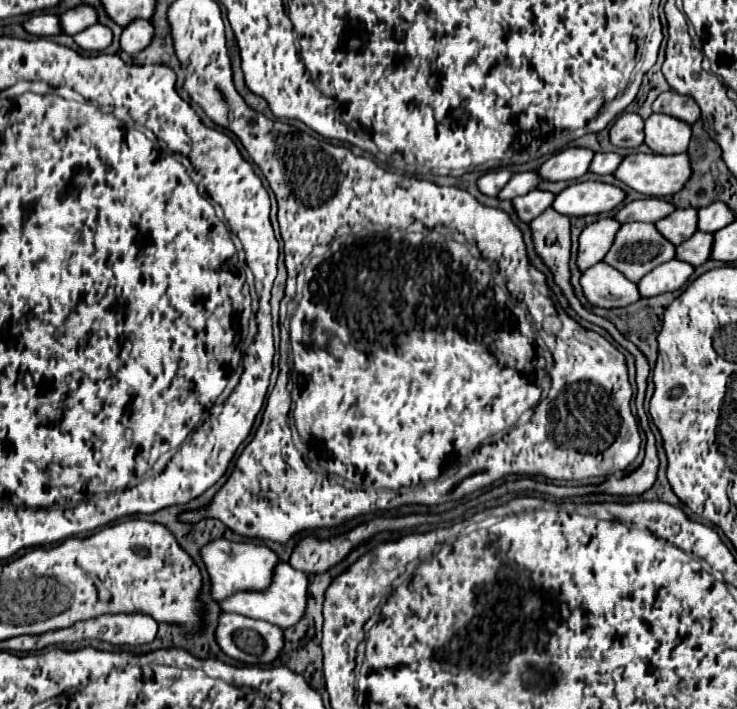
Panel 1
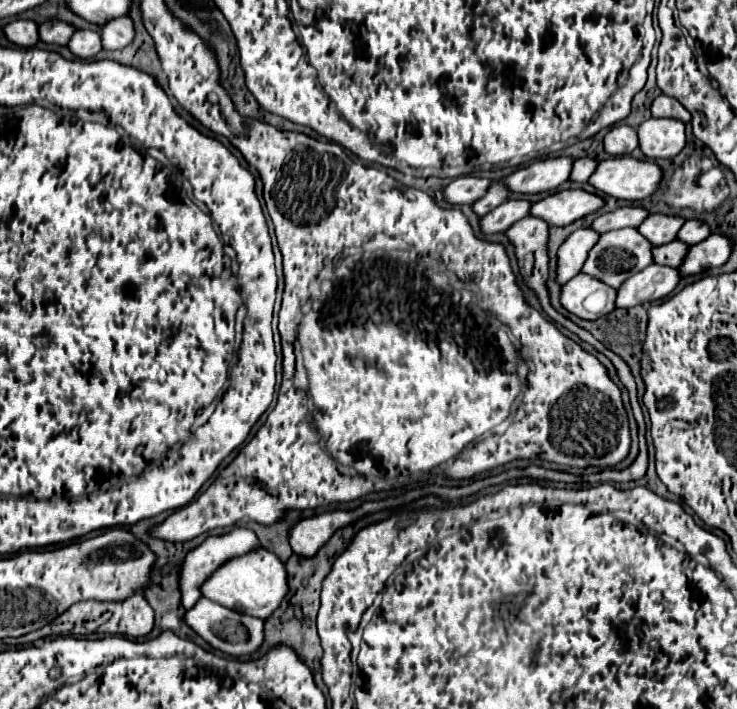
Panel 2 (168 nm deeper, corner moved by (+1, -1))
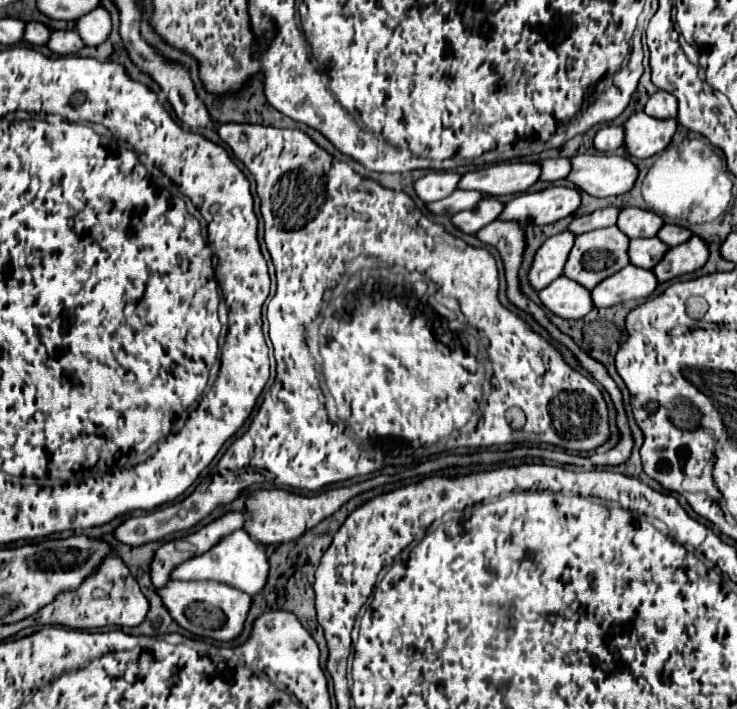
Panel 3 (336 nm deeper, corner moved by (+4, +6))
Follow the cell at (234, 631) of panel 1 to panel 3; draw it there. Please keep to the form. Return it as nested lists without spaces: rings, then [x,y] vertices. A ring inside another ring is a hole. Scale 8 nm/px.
[[[171,579],[167,581],[165,587],[157,589],[157,595],[161,597],[165,609],[169,611],[169,615],[179,627],[187,629],[193,635],[209,637],[217,641],[235,639],[241,633],[249,607],[251,607],[251,597],[245,591],[225,585],[225,583],[217,583],[217,581],[175,581]]]

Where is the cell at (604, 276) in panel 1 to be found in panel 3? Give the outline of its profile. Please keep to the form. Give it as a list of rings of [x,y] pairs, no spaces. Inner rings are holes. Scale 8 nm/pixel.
[[[563,275],[539,291],[539,299],[551,313],[563,319],[581,319],[593,309],[591,293]]]

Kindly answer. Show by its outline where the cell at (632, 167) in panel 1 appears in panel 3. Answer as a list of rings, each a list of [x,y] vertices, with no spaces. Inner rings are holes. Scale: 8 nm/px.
[[[575,155],[567,175],[567,181],[593,197],[623,195],[633,187],[635,179],[637,167],[617,155]]]

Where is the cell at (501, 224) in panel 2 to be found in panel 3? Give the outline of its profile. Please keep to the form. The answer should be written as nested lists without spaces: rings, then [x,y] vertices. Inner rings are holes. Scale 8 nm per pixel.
[[[483,197],[473,209],[467,209],[467,211],[453,215],[451,223],[463,233],[477,233],[481,227],[495,221],[497,215],[501,213],[501,209],[503,209],[503,205],[497,199]]]

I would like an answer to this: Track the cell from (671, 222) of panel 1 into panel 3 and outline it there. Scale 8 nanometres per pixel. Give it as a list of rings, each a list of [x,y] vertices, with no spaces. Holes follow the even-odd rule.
[[[623,207],[619,211],[617,227],[629,237],[655,237],[657,231],[661,229],[663,219],[657,217],[653,211],[637,209],[637,207]]]

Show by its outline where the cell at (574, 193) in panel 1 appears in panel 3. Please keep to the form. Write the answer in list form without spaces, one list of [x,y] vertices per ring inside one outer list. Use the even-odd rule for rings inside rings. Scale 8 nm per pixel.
[[[547,187],[543,191],[535,191],[535,193],[523,193],[515,199],[511,199],[509,203],[505,203],[501,215],[497,219],[501,221],[517,221],[517,223],[533,223],[533,225],[549,225],[553,221],[559,221],[567,215],[571,215],[581,203],[581,197],[575,189],[569,187]]]

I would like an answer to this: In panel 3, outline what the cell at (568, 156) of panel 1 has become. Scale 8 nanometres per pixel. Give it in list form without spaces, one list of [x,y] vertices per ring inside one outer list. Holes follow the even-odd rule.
[[[497,163],[461,175],[457,189],[479,191],[483,195],[513,195],[527,191],[539,177],[537,163]]]

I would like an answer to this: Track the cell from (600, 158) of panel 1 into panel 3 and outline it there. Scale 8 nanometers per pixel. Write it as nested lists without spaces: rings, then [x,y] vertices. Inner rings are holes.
[[[543,159],[539,161],[541,167],[541,175],[539,181],[557,181],[557,179],[565,179],[567,171],[569,171],[569,159]]]

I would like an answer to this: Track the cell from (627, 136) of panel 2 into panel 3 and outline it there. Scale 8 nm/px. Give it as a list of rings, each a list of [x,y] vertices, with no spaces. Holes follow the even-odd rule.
[[[609,125],[609,127],[599,129],[593,139],[593,145],[599,153],[609,153],[609,151],[619,149],[623,145],[623,127]]]

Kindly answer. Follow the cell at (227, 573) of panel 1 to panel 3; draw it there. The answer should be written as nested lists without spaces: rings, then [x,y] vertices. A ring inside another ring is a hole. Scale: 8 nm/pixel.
[[[229,511],[223,517],[217,517],[209,525],[201,527],[195,533],[171,539],[163,543],[153,559],[151,559],[151,583],[159,589],[169,581],[169,573],[173,567],[177,567],[181,561],[187,561],[193,555],[201,555],[209,551],[217,539],[229,535],[233,529],[241,529],[245,521],[245,515],[241,511]]]

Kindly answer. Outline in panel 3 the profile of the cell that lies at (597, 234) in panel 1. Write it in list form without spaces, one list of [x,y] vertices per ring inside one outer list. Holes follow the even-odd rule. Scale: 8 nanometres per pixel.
[[[563,231],[559,235],[549,237],[545,245],[539,247],[539,251],[535,253],[533,265],[527,273],[527,279],[535,291],[545,289],[551,281],[561,277],[563,265],[567,261],[569,249],[573,247],[573,241],[575,241],[575,235],[569,231]]]

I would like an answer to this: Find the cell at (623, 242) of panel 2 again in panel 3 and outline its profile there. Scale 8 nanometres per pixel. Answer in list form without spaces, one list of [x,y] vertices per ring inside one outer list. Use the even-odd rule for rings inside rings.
[[[617,225],[583,233],[583,235],[575,237],[575,245],[573,245],[571,253],[569,253],[563,275],[567,279],[579,283],[579,285],[585,285],[587,289],[593,289],[597,283],[601,283],[609,275],[621,271],[629,263],[627,247],[629,247],[629,237],[625,237],[625,233],[621,233],[617,229]]]

